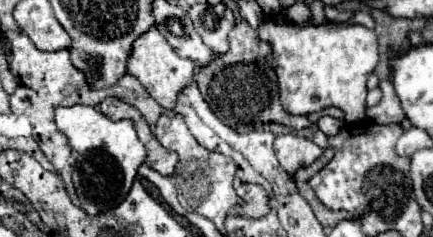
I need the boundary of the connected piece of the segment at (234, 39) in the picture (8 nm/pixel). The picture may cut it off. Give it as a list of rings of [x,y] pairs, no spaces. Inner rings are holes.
[[[240,20],[232,28],[228,40],[230,40],[230,50],[198,72],[200,92],[204,100],[210,104],[212,112],[222,122],[236,128],[238,132],[250,132],[268,122],[278,122],[296,130],[308,128],[310,122],[304,116],[294,116],[286,112],[284,106],[280,104],[276,72],[272,64],[266,60],[272,50],[270,44],[262,42],[256,30],[246,20]]]

